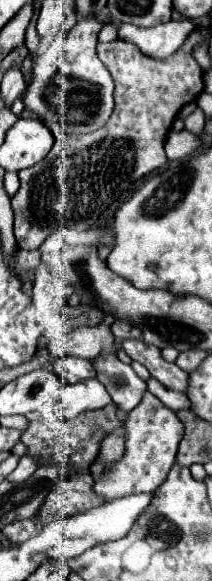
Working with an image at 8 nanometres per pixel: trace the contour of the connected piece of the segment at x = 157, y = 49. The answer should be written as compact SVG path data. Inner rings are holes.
M187 18L169 20L153 28L137 28L133 24L121 24L119 38L137 44L147 56L167 58L185 44L193 28L195 24Z

